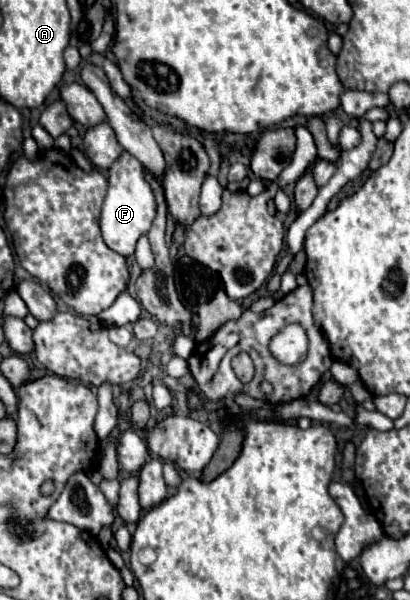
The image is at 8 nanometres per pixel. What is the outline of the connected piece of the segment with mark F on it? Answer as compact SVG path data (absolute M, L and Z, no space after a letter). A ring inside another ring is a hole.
M124 151L112 165L110 165L110 175L108 175L108 193L104 199L102 207L102 217L100 217L100 229L106 245L124 255L130 257L134 255L134 247L140 235L150 231L152 219L156 215L156 201L150 183L144 179L144 167L138 159L134 159L128 151Z

